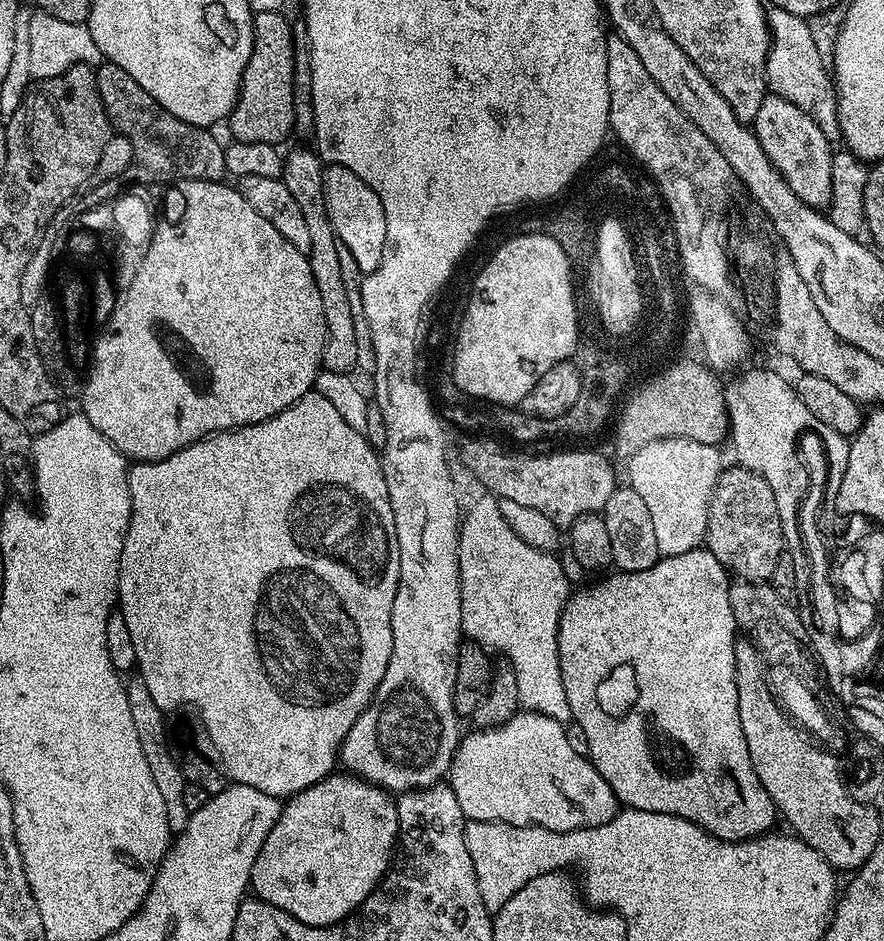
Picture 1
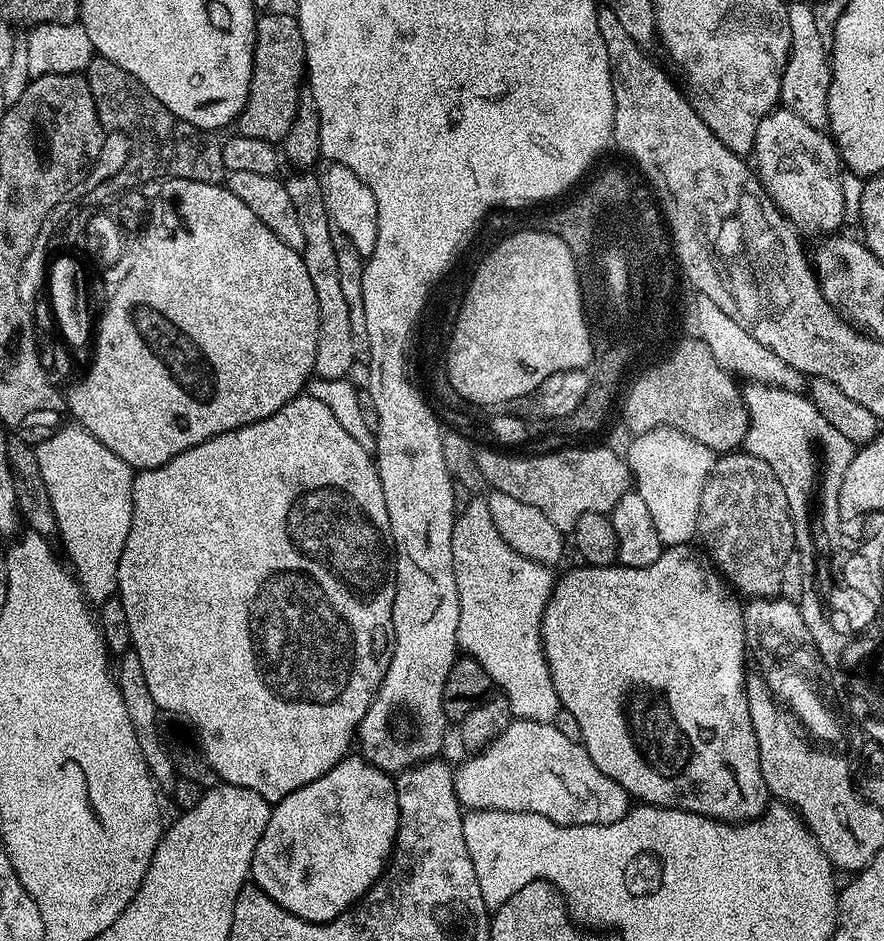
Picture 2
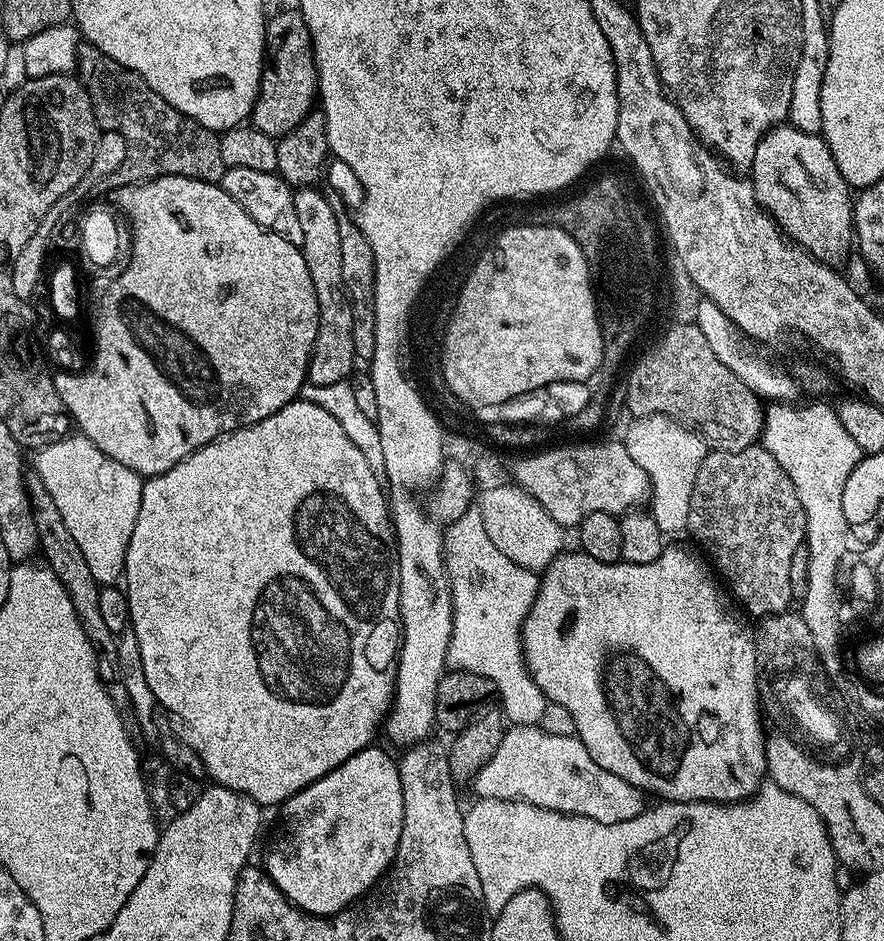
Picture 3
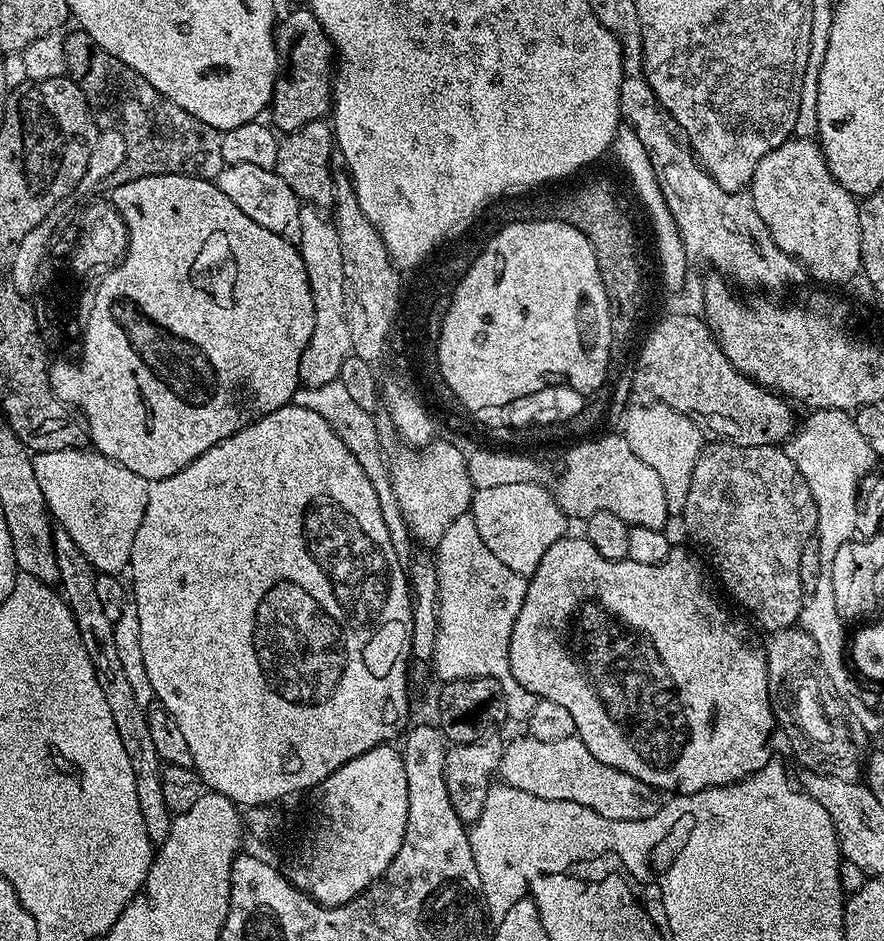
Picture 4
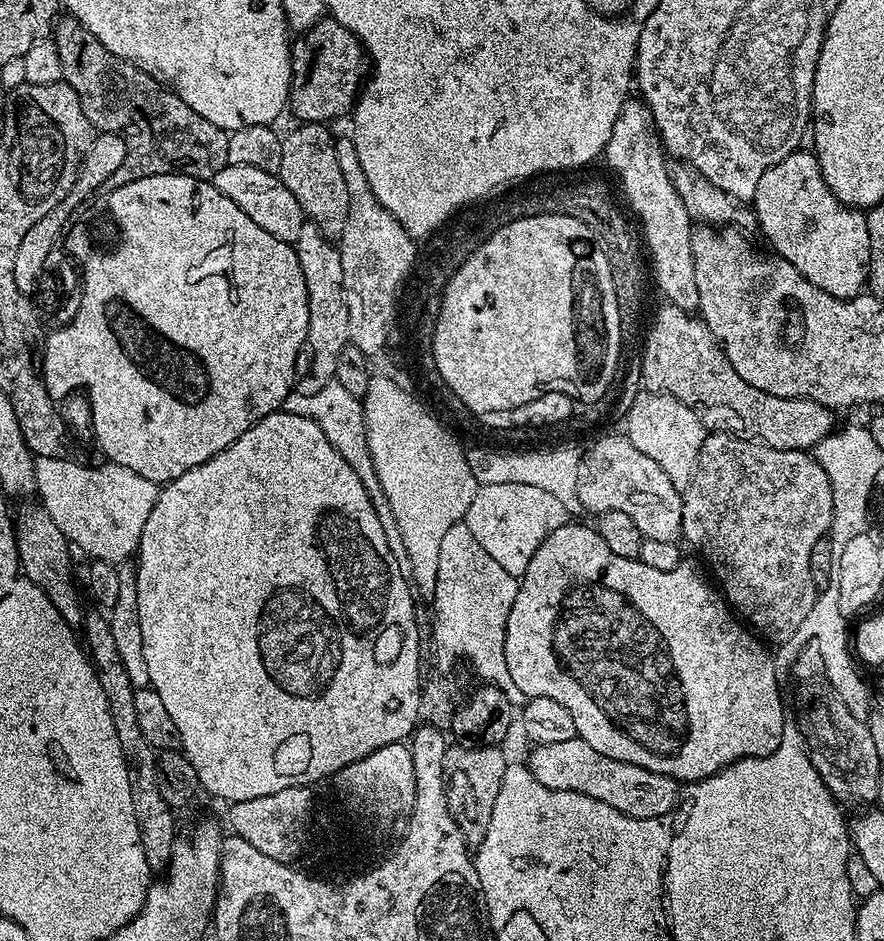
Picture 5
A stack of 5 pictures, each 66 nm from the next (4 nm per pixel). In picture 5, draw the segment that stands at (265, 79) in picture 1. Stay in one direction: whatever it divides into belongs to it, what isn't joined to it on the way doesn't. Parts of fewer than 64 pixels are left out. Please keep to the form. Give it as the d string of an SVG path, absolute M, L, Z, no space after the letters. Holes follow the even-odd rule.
M321 18L311 25L303 34L291 41L292 77L288 91L288 108L297 116L297 121L306 124L324 124L328 120L336 120L339 116L347 117L351 113L360 89L370 71L370 61L364 51L364 43L331 18Z

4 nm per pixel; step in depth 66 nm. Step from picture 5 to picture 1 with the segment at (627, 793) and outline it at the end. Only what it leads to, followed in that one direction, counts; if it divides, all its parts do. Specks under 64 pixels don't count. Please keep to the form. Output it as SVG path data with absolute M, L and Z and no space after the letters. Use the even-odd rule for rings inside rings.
M517 710L497 728L461 735L446 780L458 798L458 806L462 806L465 821L499 820L519 828L535 826L555 832L610 822L618 811L614 790L591 759L569 745L566 732L561 721L546 714Z

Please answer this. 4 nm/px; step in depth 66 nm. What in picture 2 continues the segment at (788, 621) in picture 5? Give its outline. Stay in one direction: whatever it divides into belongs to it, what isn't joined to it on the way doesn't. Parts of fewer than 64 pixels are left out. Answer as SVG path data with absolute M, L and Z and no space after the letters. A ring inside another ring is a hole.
M733 450L723 453L713 463L712 473L708 475L702 490L696 530L698 540L701 540L699 543L706 549L712 563L737 593L745 592L745 597L755 598L775 597L780 592L778 590L784 580L784 567L788 559L794 556L795 526L788 508L786 491L782 490L774 471L762 458L754 457L745 450Z

